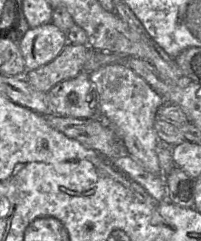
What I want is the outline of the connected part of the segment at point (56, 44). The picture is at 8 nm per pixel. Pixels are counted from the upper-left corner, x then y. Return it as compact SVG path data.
M52 22L29 28L16 38L27 70L35 70L56 58L67 44L67 35Z

